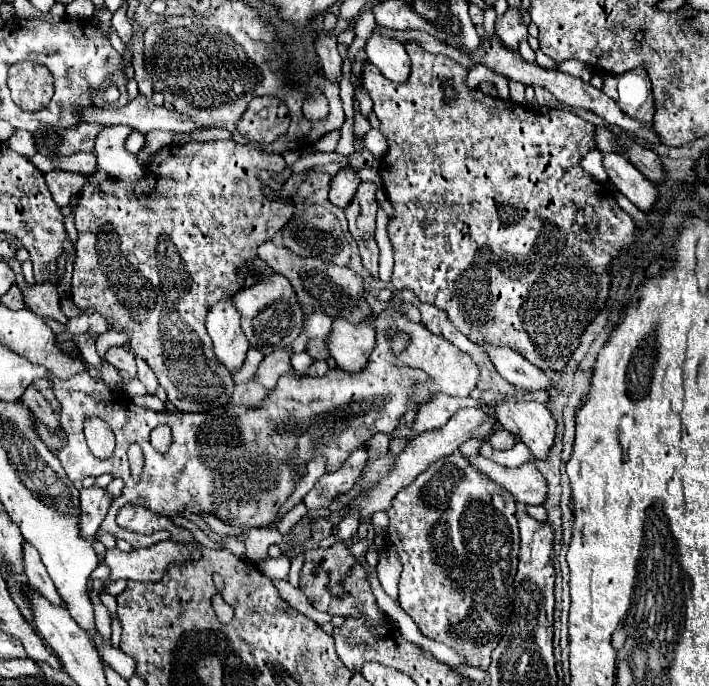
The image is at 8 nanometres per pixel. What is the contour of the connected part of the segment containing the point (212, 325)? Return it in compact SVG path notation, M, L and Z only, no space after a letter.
M232 298L228 302L218 302L214 310L210 310L206 318L208 334L214 342L214 354L232 374L236 374L246 358L248 342L240 328L240 314L232 306Z

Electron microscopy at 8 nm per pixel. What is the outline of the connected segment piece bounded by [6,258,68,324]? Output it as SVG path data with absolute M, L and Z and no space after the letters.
M6 258L6 262L14 268L16 272L16 284L18 288L22 290L24 294L24 302L26 306L38 314L38 316L48 316L48 318L54 318L58 322L66 322L68 318L62 314L60 310L60 298L58 298L58 290L52 282L46 282L46 284L36 284L34 288L28 288L26 282L24 282L24 276L22 276L22 268L18 264L16 258Z

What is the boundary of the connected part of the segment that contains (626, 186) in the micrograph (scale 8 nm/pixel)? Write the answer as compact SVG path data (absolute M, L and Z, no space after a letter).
M604 152L604 170L616 190L620 190L632 204L636 204L644 212L652 210L658 198L656 188L622 154Z

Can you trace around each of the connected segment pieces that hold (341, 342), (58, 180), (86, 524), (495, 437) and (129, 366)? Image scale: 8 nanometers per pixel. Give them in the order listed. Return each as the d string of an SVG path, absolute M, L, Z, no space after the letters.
M334 322L328 348L338 368L354 374L362 372L376 344L374 326L350 326L350 322Z
M52 170L44 174L48 190L58 206L68 206L72 194L78 194L82 190L82 184L88 180L80 172L64 172L64 170Z
M84 488L80 494L80 522L78 530L84 538L92 538L110 506L112 498L108 498L106 490L102 488Z
M508 430L494 432L486 442L488 442L488 446L490 446L490 448L494 448L494 450L506 450L506 448L510 448L510 446L514 446L514 444L516 444L514 436L512 436Z
M112 346L112 348L108 348L106 362L112 364L116 370L126 372L130 378L136 378L136 358L124 346Z

